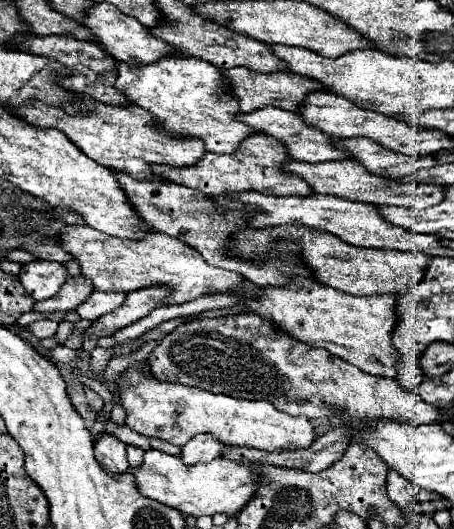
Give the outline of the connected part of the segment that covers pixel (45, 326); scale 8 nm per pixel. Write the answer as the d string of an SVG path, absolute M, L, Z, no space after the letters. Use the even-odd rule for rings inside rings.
M39 320L28 325L28 329L39 340L51 338L56 333L59 323L51 320Z

